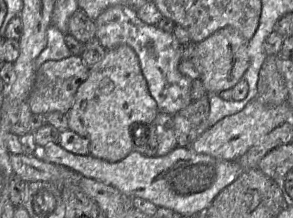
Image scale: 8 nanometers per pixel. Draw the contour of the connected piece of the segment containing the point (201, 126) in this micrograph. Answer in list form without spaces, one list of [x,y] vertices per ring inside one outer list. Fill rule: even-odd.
[[[206,95],[192,101],[173,115],[175,136],[179,147],[189,148],[201,134],[210,128],[209,111],[210,105]]]

